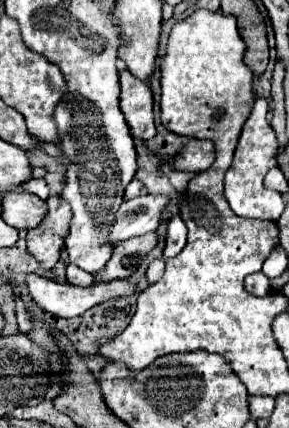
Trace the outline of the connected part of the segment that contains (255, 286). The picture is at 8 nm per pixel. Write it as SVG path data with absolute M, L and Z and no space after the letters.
M259 271L259 273L253 273L245 279L245 287L249 293L253 293L257 297L265 297L269 293L271 285L269 285L269 279Z

